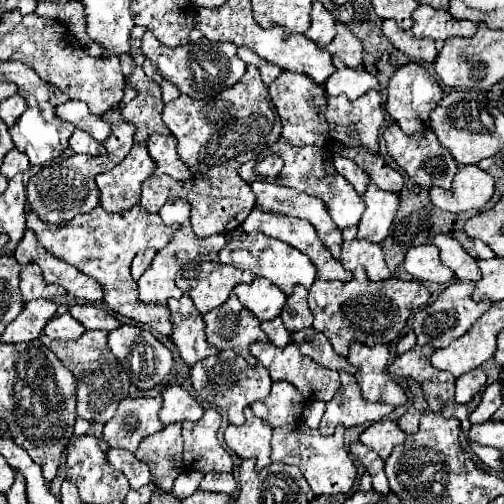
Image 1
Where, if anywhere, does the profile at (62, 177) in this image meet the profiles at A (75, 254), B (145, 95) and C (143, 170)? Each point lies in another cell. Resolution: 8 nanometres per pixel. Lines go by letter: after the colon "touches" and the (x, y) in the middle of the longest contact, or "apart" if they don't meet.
A: touches (64, 222)
B: touches (128, 123)
C: touches (107, 171)

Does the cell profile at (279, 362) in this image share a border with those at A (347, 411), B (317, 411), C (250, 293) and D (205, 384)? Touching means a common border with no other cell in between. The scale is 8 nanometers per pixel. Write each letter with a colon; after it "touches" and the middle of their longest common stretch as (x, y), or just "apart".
A: touches (336, 390)
B: touches (317, 399)
C: apart
D: touches (266, 369)

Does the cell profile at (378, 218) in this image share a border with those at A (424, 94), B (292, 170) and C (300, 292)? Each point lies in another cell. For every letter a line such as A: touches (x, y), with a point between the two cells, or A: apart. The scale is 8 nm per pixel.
A: apart
B: touches (364, 210)
C: apart

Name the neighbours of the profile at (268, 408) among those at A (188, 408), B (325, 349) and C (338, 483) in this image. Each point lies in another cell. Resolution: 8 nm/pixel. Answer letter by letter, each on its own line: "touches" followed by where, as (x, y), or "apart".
A: apart
B: apart
C: touches (287, 423)

